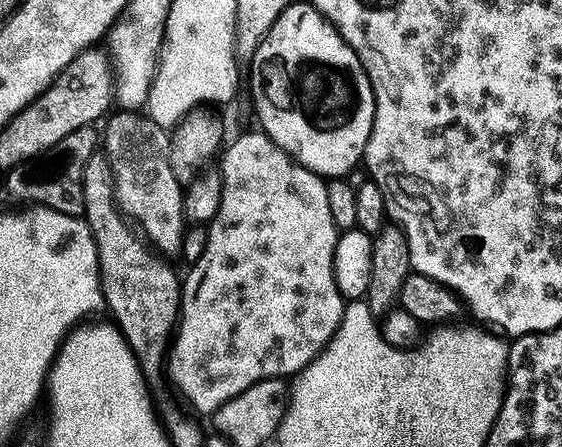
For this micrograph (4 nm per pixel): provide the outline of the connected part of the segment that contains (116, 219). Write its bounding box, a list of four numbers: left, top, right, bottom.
[83,152,181,385]

